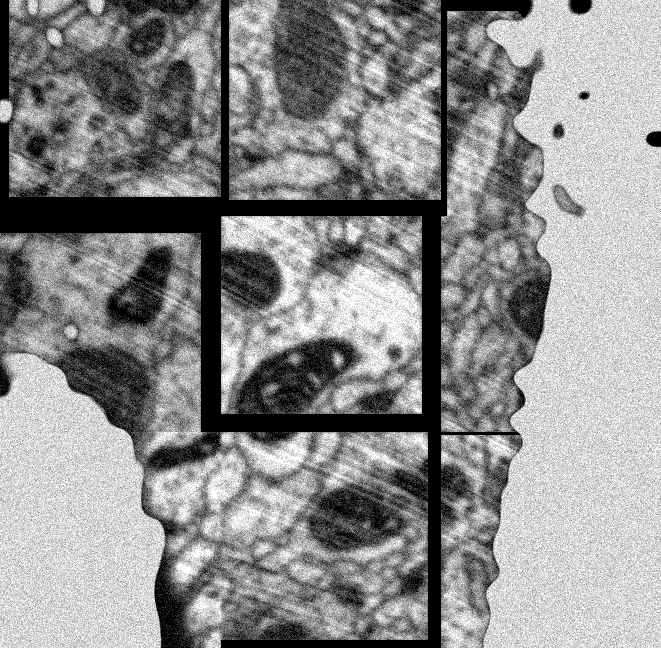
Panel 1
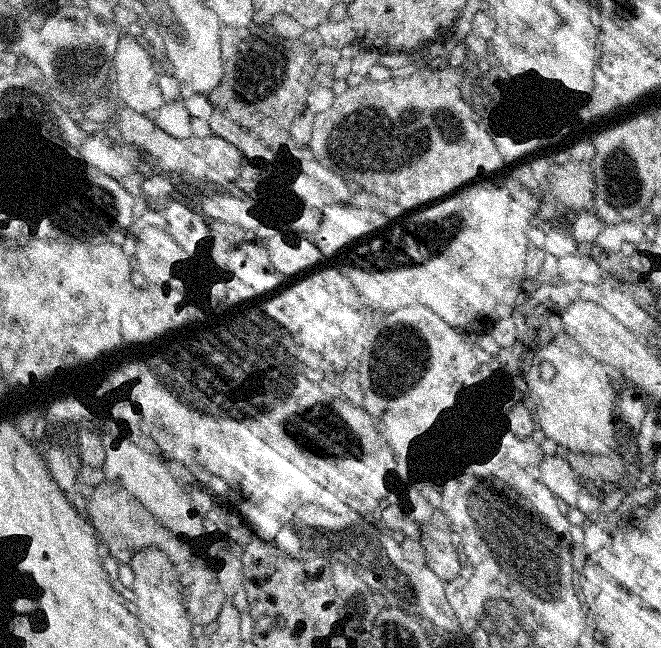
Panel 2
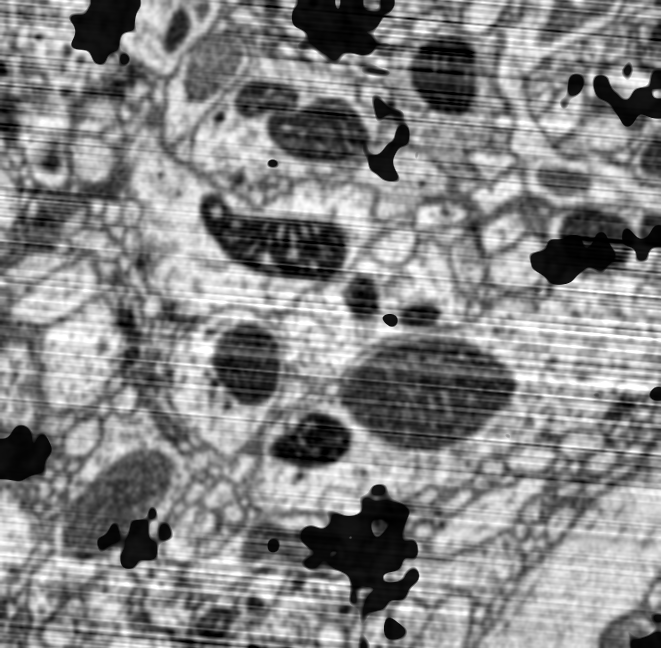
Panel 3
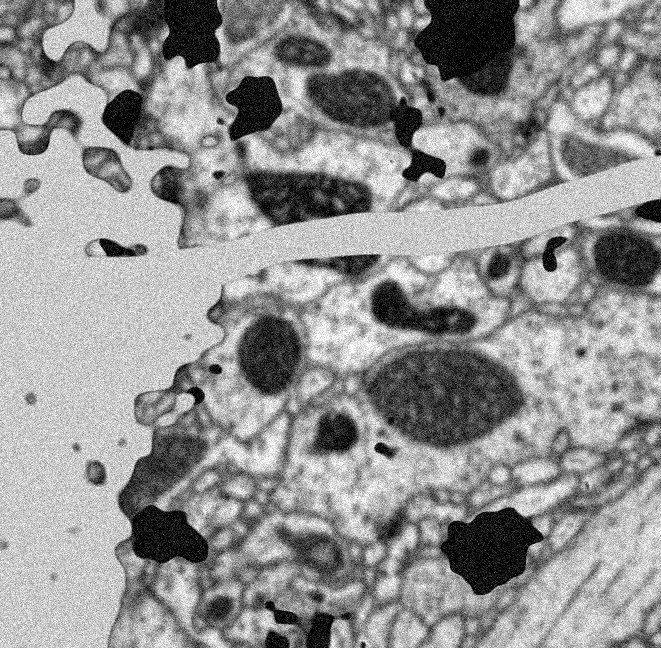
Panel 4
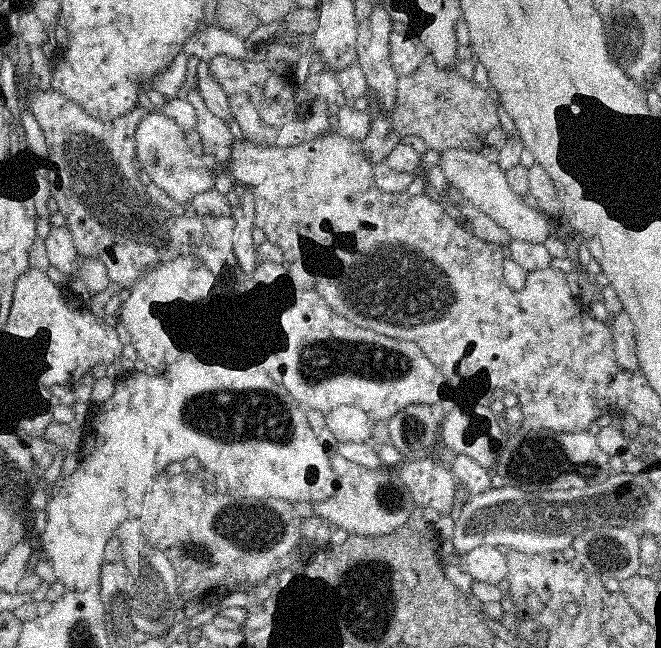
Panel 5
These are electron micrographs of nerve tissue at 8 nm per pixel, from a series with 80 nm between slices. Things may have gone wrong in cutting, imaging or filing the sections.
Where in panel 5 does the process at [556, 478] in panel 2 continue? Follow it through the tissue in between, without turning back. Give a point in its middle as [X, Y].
[61, 253]

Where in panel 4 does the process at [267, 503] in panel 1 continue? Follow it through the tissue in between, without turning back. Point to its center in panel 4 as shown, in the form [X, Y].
[453, 148]

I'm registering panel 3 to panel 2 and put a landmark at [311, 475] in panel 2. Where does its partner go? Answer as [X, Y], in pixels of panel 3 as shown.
[317, 488]

